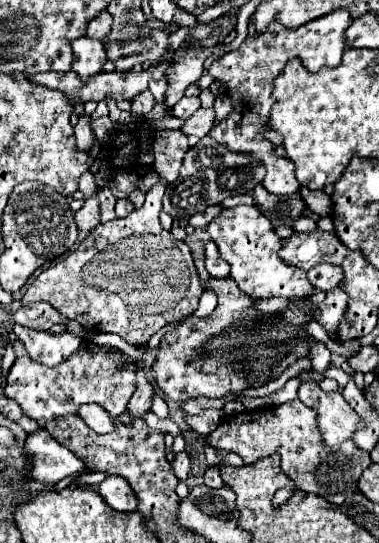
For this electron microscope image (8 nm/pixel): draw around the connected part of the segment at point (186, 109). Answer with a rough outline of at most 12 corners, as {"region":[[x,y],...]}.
{"region":[[182,97],[172,115],[190,117],[200,109],[198,97]]}

